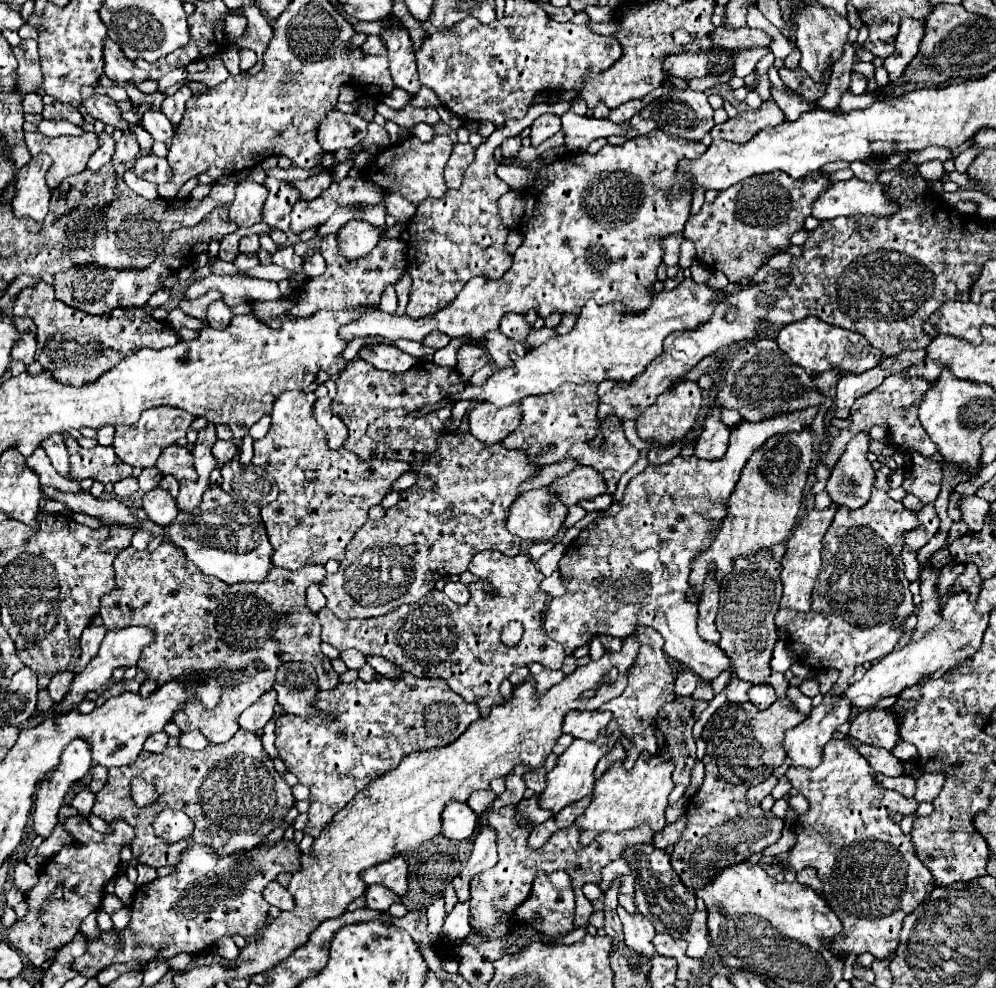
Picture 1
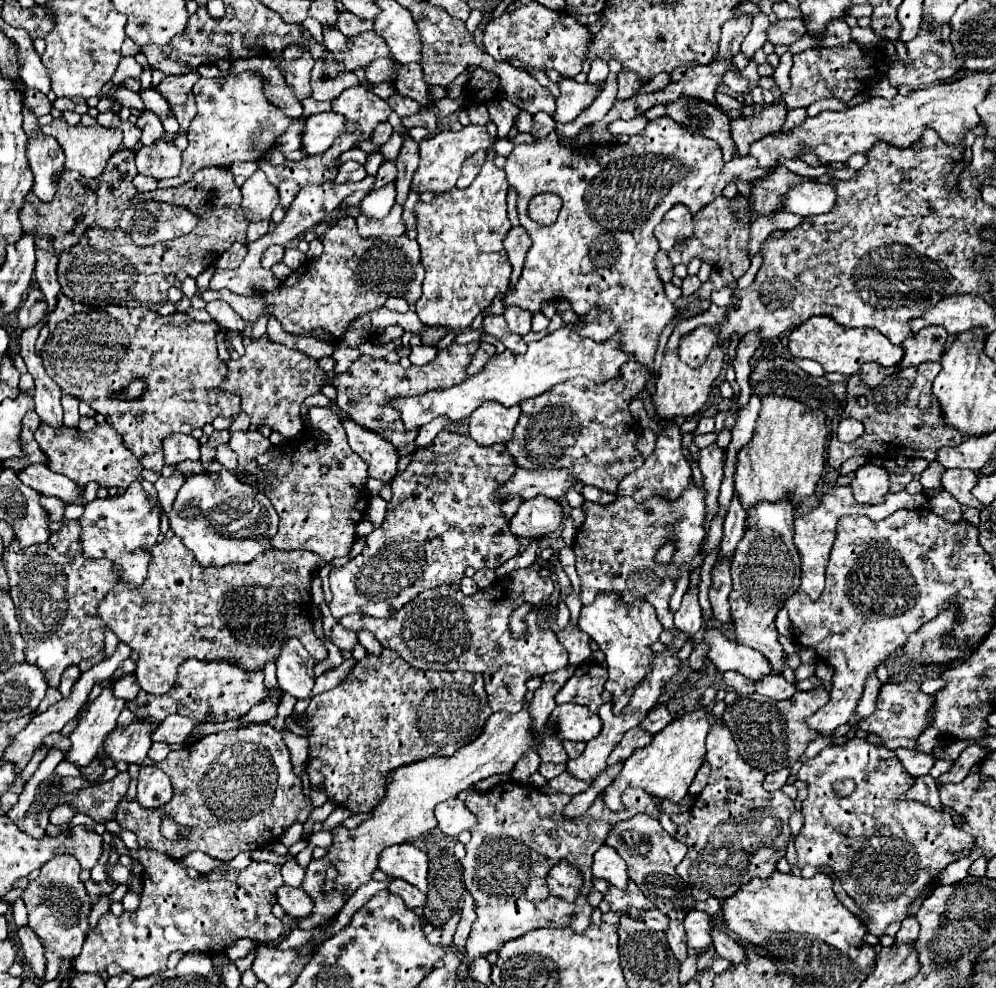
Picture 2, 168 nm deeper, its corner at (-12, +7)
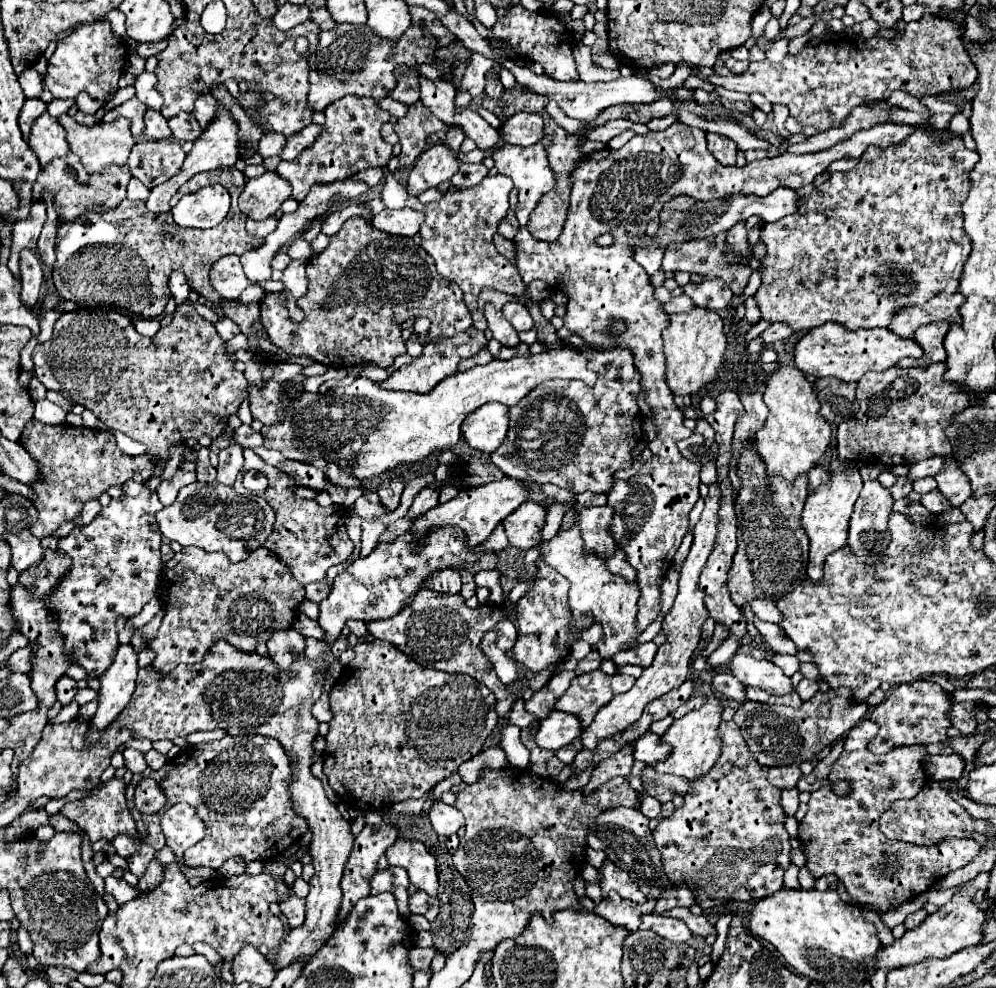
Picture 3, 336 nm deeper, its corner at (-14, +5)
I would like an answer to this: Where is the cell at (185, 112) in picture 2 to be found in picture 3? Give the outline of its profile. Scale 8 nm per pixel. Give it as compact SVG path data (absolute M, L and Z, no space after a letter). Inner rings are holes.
M176 115L176 119L170 119L170 129L176 141L196 141L202 135L202 127L198 125L194 115Z

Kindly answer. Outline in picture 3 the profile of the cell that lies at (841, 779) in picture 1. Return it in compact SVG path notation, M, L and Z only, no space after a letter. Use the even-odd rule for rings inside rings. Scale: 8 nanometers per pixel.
M862 721L844 739L844 751L834 763L828 785L822 785L812 793L808 801L808 813L800 821L800 841L806 853L808 871L820 879L834 873L854 901L870 903L880 909L896 909L900 903L928 891L934 881L942 879L950 871L968 865L980 851L974 839L946 839L940 847L916 847L912 843L896 843L878 829L880 815L890 809L898 799L912 799L926 785L924 759L928 755L926 745L910 745L894 749L884 755L868 751L868 741L874 737L874 723ZM832 783L850 783L848 795L832 793Z

